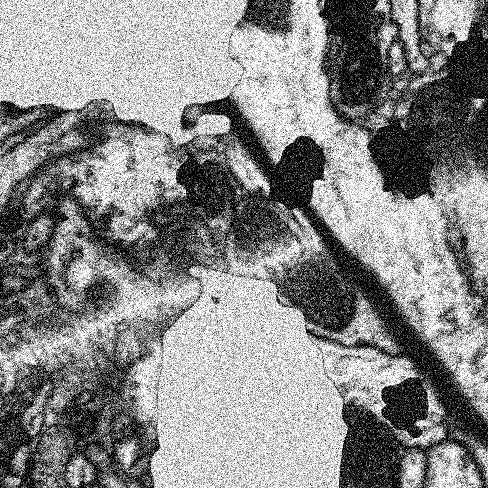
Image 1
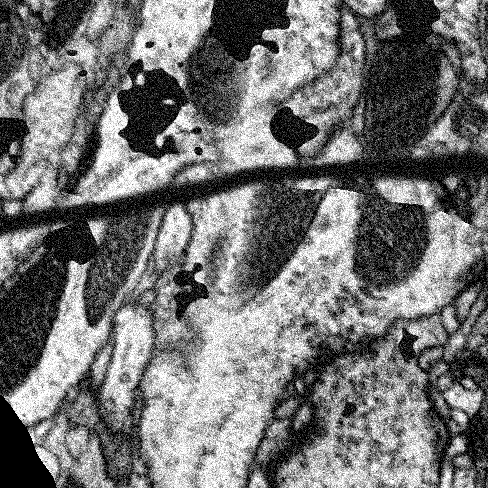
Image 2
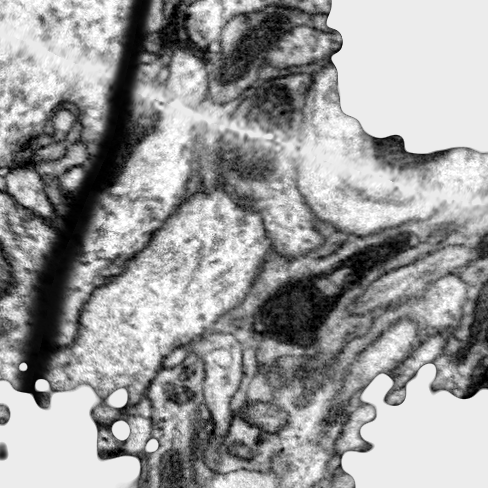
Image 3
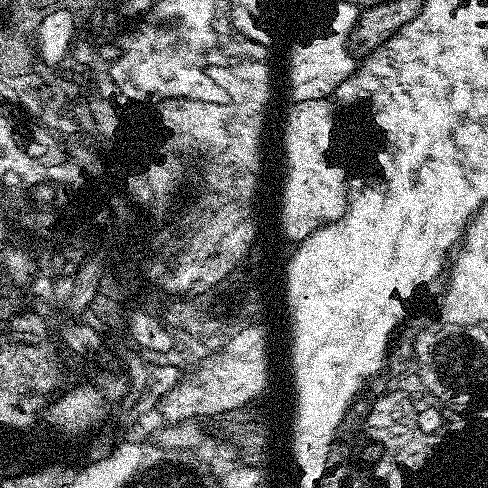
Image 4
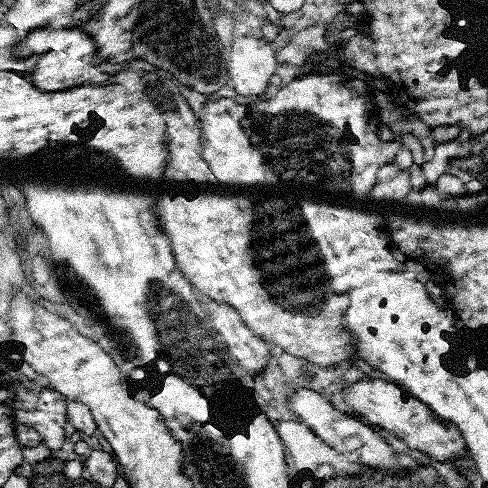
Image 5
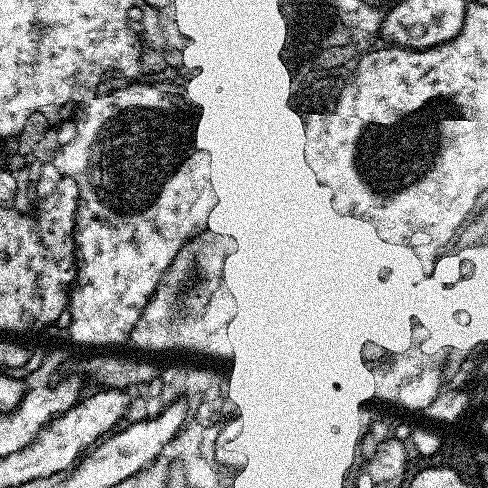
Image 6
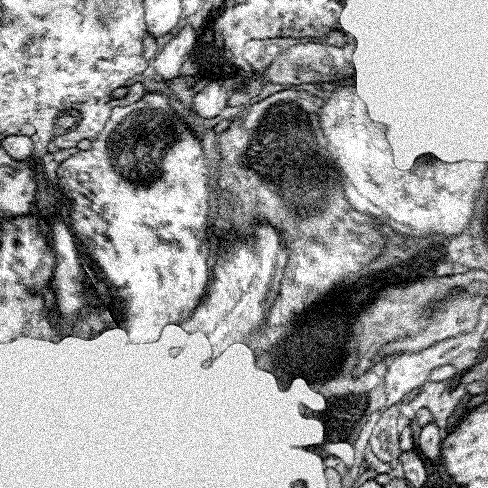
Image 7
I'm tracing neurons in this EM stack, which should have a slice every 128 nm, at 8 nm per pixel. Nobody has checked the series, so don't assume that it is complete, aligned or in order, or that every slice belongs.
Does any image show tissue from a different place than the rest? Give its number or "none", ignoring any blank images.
none

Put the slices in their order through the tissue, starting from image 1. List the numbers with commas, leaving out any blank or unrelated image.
1, 4, 2, 5, 6, 3, 7

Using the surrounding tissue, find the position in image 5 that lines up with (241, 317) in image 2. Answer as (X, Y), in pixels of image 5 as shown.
(340, 300)

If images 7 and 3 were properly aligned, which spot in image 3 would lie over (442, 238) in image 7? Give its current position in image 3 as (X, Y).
(407, 211)

